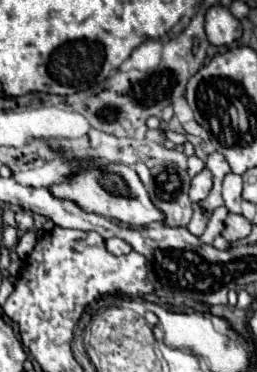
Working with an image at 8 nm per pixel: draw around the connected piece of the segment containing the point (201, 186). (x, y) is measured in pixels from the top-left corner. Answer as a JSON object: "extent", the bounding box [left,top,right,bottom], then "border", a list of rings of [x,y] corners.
{"extent":[190,168,212,202],"border":[[[204,168],[202,172],[198,172],[194,178],[192,178],[192,188],[190,188],[190,200],[192,202],[200,202],[202,198],[208,196],[212,188],[212,174],[208,168]]]}

